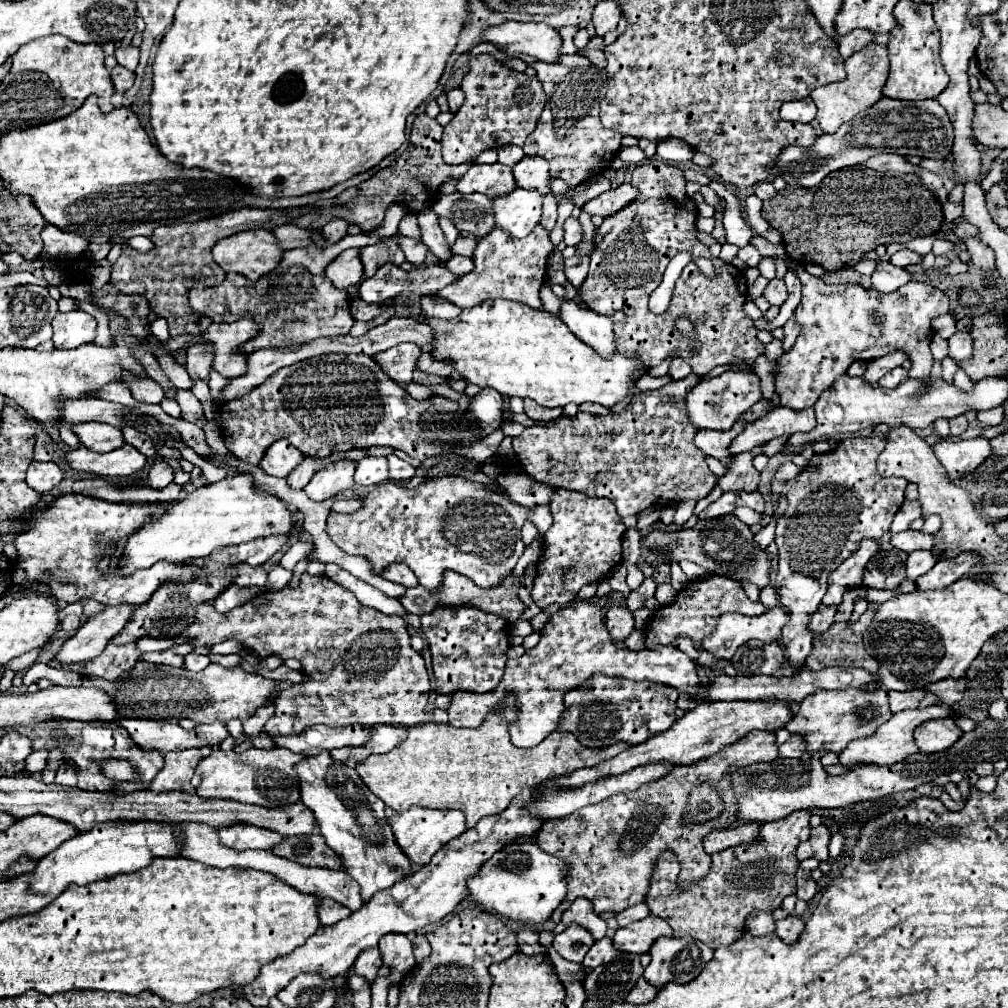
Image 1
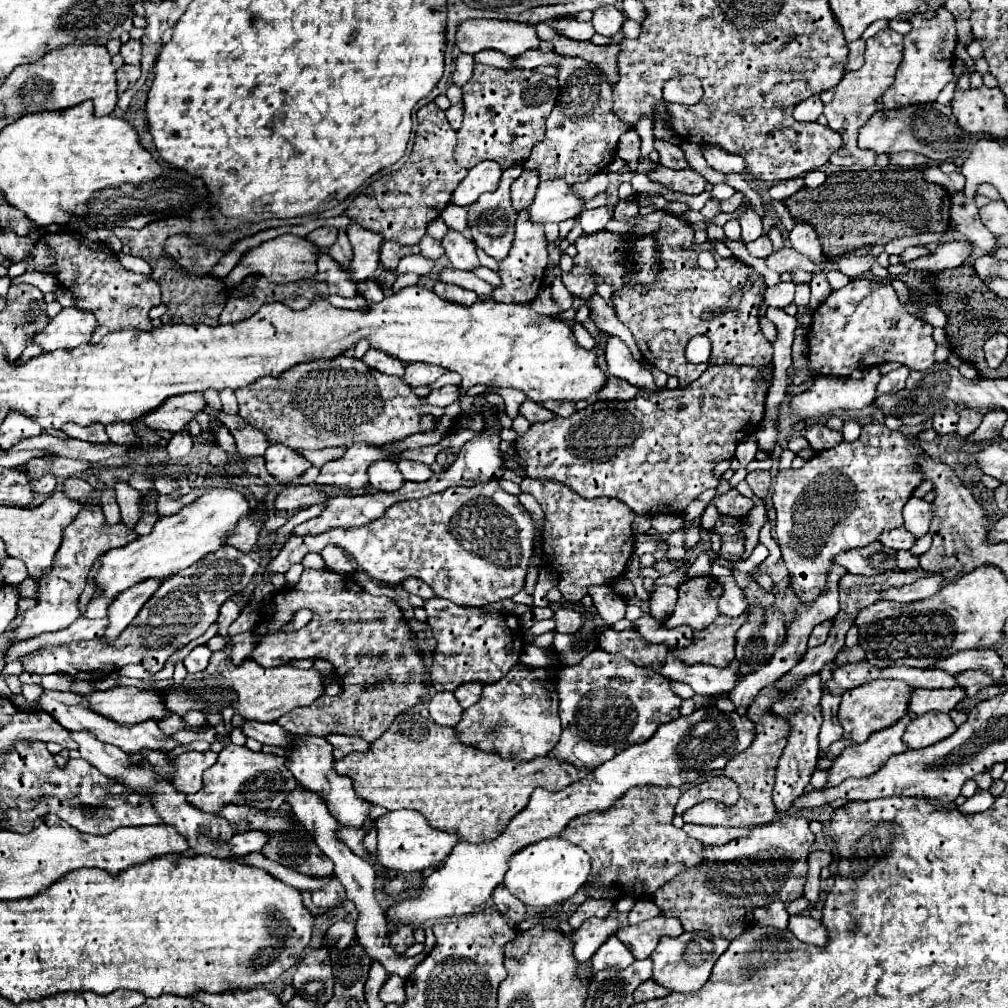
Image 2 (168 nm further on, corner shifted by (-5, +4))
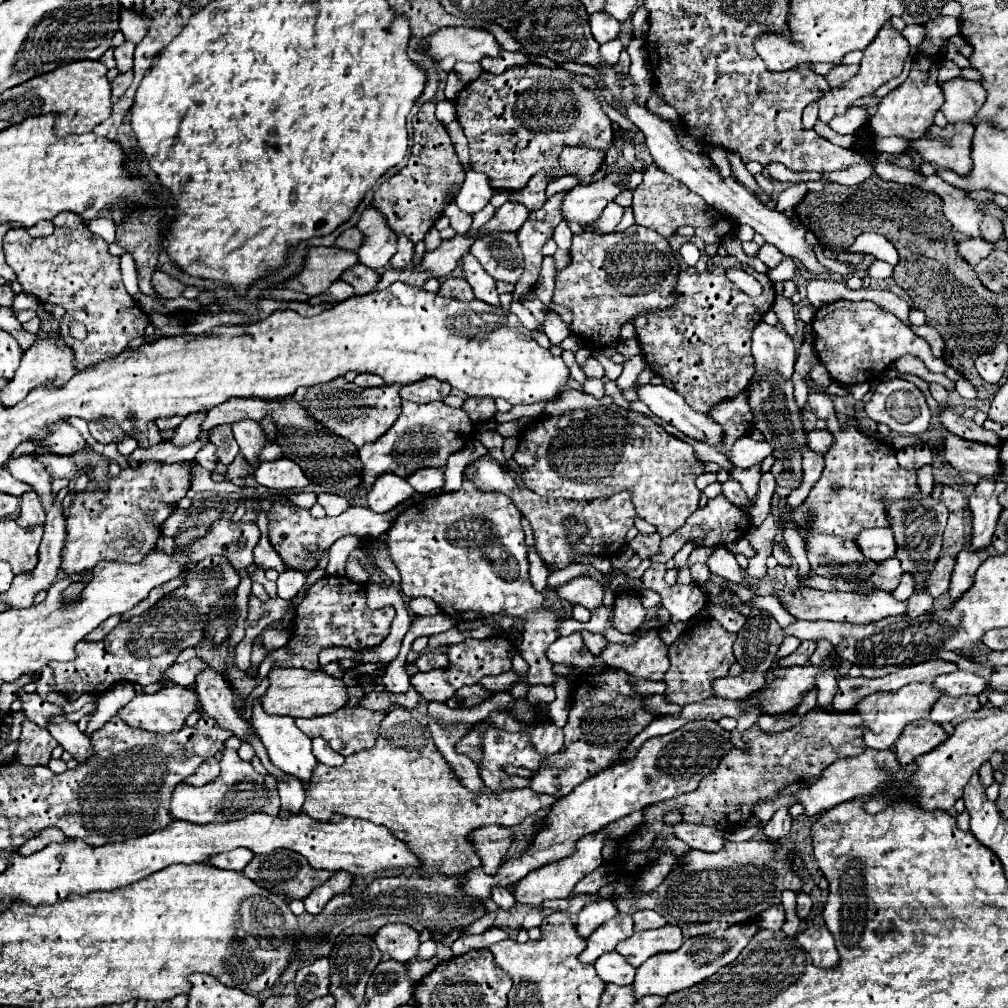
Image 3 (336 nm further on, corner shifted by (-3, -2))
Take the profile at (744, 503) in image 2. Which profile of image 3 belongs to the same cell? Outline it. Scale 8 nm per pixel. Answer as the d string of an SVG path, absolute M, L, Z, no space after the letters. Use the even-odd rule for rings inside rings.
M719 494L719 496L711 498L703 508L695 510L695 512L687 518L687 522L685 522L677 532L673 532L671 536L663 538L659 552L657 552L655 556L651 556L651 560L665 564L665 562L667 562L669 558L673 558L673 554L677 554L687 542L693 542L695 548L701 548L701 546L725 546L725 544L731 544L731 542L743 538L745 532L747 532L747 528L749 528L749 518L747 518L747 514L745 514L741 508L737 508L735 504L731 504L723 494Z

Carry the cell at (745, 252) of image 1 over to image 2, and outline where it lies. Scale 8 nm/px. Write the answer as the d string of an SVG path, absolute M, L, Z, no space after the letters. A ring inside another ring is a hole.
M763 234L761 238L757 238L755 242L747 244L747 250L751 256L757 256L757 258L767 258L773 250L771 250L771 240L767 234Z

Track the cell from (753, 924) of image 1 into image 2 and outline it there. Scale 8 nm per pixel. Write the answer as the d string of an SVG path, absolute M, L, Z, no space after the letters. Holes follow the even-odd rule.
M773 902L773 904L767 904L763 908L755 908L753 916L755 916L755 922L759 926L773 926L779 930L785 930L787 920L789 920L789 914L787 914L783 902Z

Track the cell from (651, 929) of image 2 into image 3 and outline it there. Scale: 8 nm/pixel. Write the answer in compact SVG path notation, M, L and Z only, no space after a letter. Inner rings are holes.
M665 926L657 930L643 930L635 932L629 940L623 940L617 944L617 952L635 968L639 968L647 958L661 954L661 952L673 952L681 948L683 934L679 926Z

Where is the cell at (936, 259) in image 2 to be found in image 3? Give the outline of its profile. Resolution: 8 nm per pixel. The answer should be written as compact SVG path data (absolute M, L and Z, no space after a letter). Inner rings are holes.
M967 238L963 242L957 244L959 252L961 252L961 258L965 258L969 264L977 264L979 260L983 260L985 256L991 254L991 250L995 248L995 244L987 242L985 238Z

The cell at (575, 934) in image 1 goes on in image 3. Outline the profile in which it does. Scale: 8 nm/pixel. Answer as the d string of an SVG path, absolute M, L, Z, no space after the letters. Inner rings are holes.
M617 914L615 918L607 920L587 938L587 948L581 952L581 962L595 962L599 956L613 952L615 946L633 934L633 916L631 914Z

